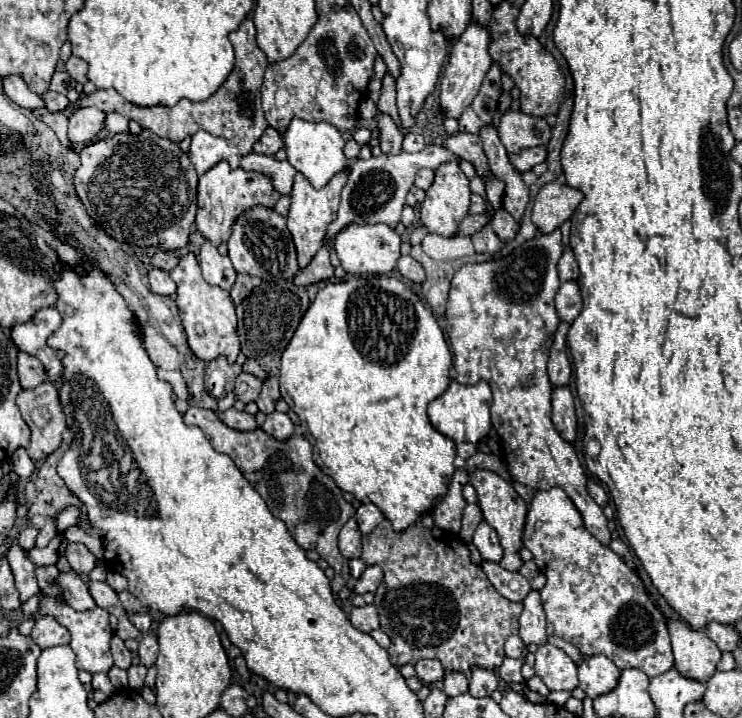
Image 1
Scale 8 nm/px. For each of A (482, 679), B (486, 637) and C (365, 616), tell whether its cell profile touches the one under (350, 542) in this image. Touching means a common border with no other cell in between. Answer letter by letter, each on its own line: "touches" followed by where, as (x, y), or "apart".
A: apart
B: touches (361, 546)
C: apart

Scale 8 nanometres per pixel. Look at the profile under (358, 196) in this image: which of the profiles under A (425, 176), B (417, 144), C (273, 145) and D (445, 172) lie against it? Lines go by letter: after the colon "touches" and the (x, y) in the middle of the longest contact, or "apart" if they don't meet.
A: touches (418, 172)
B: touches (414, 152)
C: apart
D: touches (446, 164)

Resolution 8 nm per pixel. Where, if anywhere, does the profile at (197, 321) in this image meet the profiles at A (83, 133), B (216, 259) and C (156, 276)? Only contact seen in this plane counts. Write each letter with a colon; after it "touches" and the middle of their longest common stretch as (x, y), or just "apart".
A: apart
B: touches (206, 280)
C: touches (174, 283)

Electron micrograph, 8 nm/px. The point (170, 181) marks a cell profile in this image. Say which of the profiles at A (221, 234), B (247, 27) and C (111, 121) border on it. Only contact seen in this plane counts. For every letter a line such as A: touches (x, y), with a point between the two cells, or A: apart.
A: touches (196, 202)
B: touches (160, 136)
C: touches (119, 133)

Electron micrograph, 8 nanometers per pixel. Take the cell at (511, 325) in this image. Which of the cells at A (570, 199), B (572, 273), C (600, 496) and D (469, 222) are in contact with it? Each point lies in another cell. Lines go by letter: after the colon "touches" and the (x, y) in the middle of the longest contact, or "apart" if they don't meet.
A: touches (548, 233)
B: touches (556, 266)
C: touches (592, 497)
D: apart

